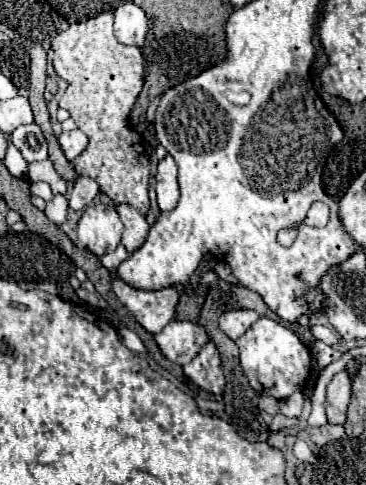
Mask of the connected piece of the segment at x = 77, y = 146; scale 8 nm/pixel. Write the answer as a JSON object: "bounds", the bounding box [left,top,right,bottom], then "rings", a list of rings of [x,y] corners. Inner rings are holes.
{"bounds":[58,130,88,160],"rings":[[[82,130],[62,132],[62,134],[58,136],[58,144],[60,144],[64,156],[66,156],[68,160],[74,160],[74,158],[76,158],[84,148],[86,148],[88,138],[86,138],[86,134],[84,134]]]}

